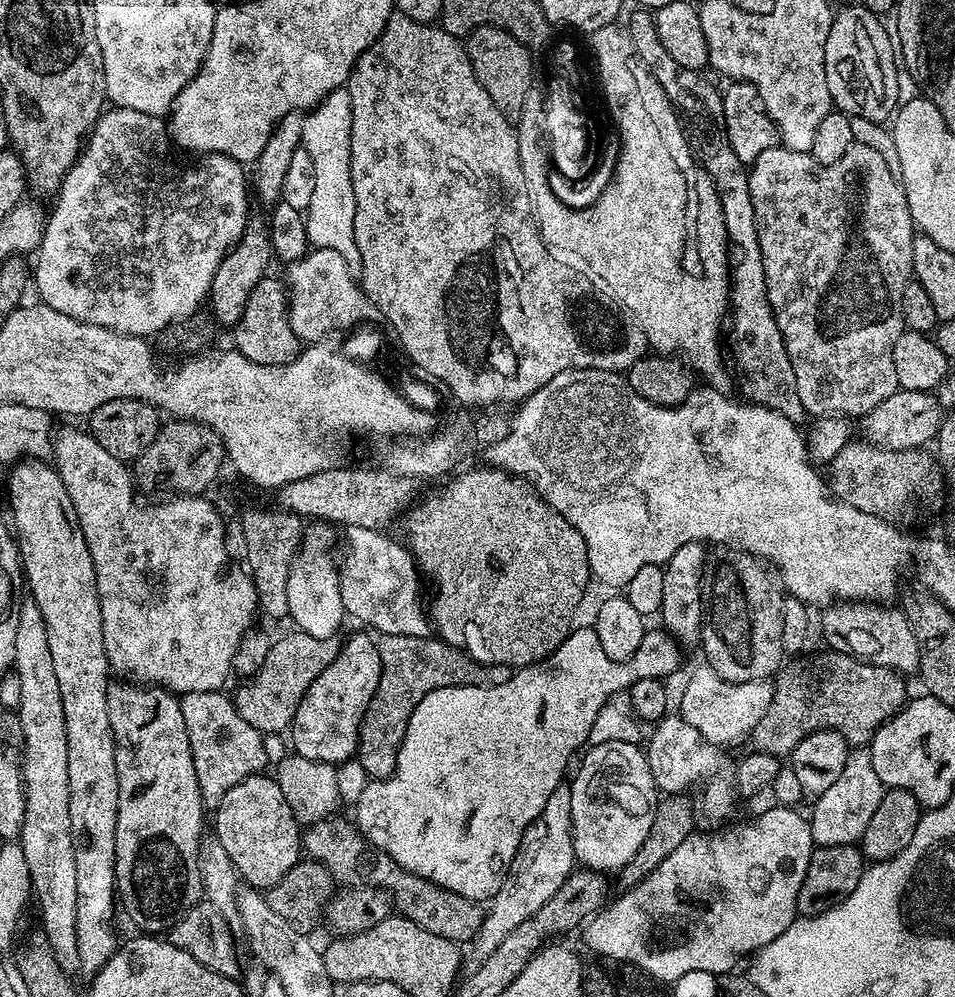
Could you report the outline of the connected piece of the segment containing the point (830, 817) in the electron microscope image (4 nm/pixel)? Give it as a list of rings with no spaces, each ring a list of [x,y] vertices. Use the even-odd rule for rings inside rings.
[[[849,761],[845,770],[842,770],[841,777],[828,790],[824,791],[820,797],[817,797],[813,803],[815,806],[813,812],[810,812],[809,821],[813,843],[817,847],[856,844],[865,832],[866,826],[870,824],[870,819],[874,816],[875,811],[878,810],[878,805],[884,797],[885,791],[881,778],[874,773],[874,768],[869,761]]]

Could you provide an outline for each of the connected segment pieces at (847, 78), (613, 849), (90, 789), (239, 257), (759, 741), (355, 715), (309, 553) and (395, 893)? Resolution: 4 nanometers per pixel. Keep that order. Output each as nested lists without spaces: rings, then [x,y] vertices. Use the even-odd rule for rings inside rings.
[[[855,2],[835,13],[832,17],[830,34],[826,38],[826,86],[830,86],[833,105],[841,112],[858,118],[870,118],[873,122],[887,121],[895,113],[898,98],[898,52],[894,47],[893,37],[884,29],[883,19],[860,2]]]
[[[611,740],[591,745],[583,756],[576,777],[570,780],[576,859],[585,869],[610,874],[624,868],[638,854],[638,846],[642,846],[654,822],[654,810],[662,793],[656,787],[654,774],[650,774],[648,758],[640,744]]]
[[[25,458],[13,465],[8,476],[8,500],[12,503],[10,524],[14,529],[14,537],[18,543],[20,560],[24,572],[27,589],[31,599],[35,600],[46,622],[46,639],[50,642],[50,659],[54,661],[54,674],[58,677],[58,690],[62,694],[62,714],[66,714],[66,746],[68,747],[68,773],[70,774],[70,826],[72,841],[76,851],[74,870],[78,870],[78,910],[76,911],[76,933],[78,934],[78,958],[80,972],[91,978],[100,972],[109,958],[116,953],[116,908],[118,912],[118,893],[116,891],[116,823],[118,822],[118,770],[114,762],[114,738],[110,730],[110,714],[106,714],[106,694],[110,683],[110,669],[106,658],[106,646],[102,642],[102,606],[98,602],[98,586],[94,574],[94,562],[90,558],[90,550],[86,546],[86,538],[80,529],[78,518],[74,514],[74,502],[70,502],[70,494],[66,494],[66,486],[59,472],[51,463],[40,458]]]
[[[249,219],[244,227],[244,233],[231,250],[224,255],[218,270],[214,270],[214,282],[208,291],[207,303],[217,325],[235,329],[237,322],[242,318],[242,310],[246,310],[246,302],[250,302],[250,293],[260,280],[265,279],[268,267],[274,264],[272,243],[268,237],[268,225],[263,219]]]
[[[827,651],[793,659],[792,665],[781,667],[772,684],[770,707],[752,731],[751,751],[788,758],[802,738],[822,730],[842,734],[849,745],[864,746],[880,725],[904,707],[910,693],[901,673],[867,663],[846,652]]]
[[[367,631],[356,632],[349,640],[345,639],[340,645],[338,658],[310,682],[310,690],[302,698],[302,706],[298,706],[298,714],[294,714],[290,737],[295,755],[310,758],[327,764],[342,765],[356,756],[356,747],[360,738],[360,723],[370,706],[370,698],[374,698],[374,690],[378,690],[378,682],[382,674],[382,662],[378,654],[376,640]]]
[[[316,528],[308,533],[308,531],[303,535],[301,539],[300,552],[297,554],[295,558],[295,562],[292,564],[292,568],[290,570],[289,581],[287,582],[286,592],[287,592],[287,608],[288,608],[288,616],[290,620],[294,620],[295,624],[293,624],[299,631],[302,631],[306,634],[310,634],[311,637],[332,637],[337,635],[341,630],[339,629],[343,618],[346,618],[346,613],[344,607],[342,606],[342,594],[341,594],[341,584],[340,584],[340,573],[338,571],[337,563],[335,559],[332,560],[332,554],[330,552],[330,548],[332,546],[332,534],[326,528]]]
[[[342,816],[328,817],[320,820],[316,824],[309,825],[301,835],[301,847],[307,857],[318,860],[328,868],[333,881],[341,887],[359,888],[370,887],[380,888],[388,893],[392,900],[393,909],[401,916],[414,922],[432,934],[446,938],[459,944],[469,943],[479,932],[484,921],[485,907],[477,901],[462,898],[461,895],[454,894],[453,891],[446,890],[428,879],[418,878],[413,872],[398,866],[388,854],[380,848],[374,847],[369,843],[367,837],[360,835],[359,829],[353,821],[342,819]]]

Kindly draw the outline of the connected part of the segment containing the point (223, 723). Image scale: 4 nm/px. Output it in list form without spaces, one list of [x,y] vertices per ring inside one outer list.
[[[223,691],[218,692],[186,692],[179,697],[182,706],[182,718],[186,722],[186,734],[190,738],[190,750],[194,758],[194,770],[198,774],[198,786],[204,799],[204,807],[215,810],[222,802],[222,798],[228,790],[238,786],[251,776],[261,775],[268,764],[268,748],[264,745],[265,733],[259,732],[242,714],[238,714],[233,697],[224,696]]]

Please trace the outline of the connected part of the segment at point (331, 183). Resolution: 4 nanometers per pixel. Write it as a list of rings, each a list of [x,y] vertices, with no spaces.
[[[347,87],[334,90],[304,117],[300,139],[314,162],[314,194],[306,213],[308,243],[312,248],[338,250],[356,277],[362,274],[362,254],[354,242],[354,186],[350,178],[350,126],[352,107]]]

